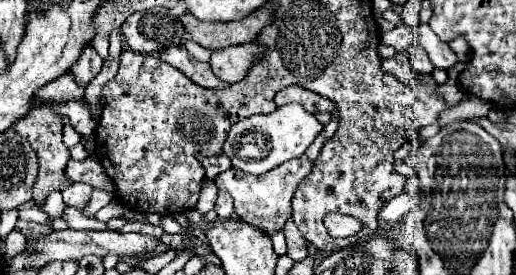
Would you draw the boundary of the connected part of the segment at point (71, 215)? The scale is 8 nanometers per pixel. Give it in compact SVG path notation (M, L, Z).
M66 207L64 219L68 221L70 229L78 229L78 231L98 231L98 229L108 229L106 223L100 223L100 221L96 221L94 217L86 217L80 209L74 209L74 207Z

